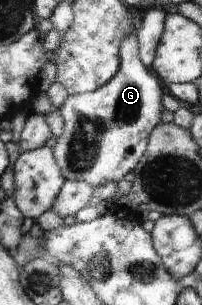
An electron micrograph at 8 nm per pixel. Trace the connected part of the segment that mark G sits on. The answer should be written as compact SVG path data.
M135 31L127 35L127 39L123 41L122 68L118 75L97 92L70 96L61 108L66 119L65 133L57 139L54 151L66 179L82 179L93 183L93 187L100 188L123 181L129 173L135 172L150 148L150 137L157 123L161 121L161 113L163 113L161 97L163 97L163 91L161 91L159 79L155 77L154 70L150 70L143 61L140 37Z

